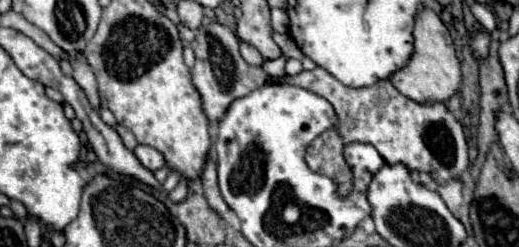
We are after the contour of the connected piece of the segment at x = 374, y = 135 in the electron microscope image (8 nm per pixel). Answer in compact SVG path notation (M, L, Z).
M317 67L313 71L303 71L295 77L285 77L281 81L289 81L293 85L305 87L323 99L327 99L337 115L337 125L323 131L309 147L307 147L307 165L313 171L323 171L323 175L331 175L343 183L343 191L347 191L347 181L339 175L339 157L341 149L347 143L371 143L381 157L389 163L403 163L411 173L429 173L437 185L443 185L447 179L461 179L469 169L467 143L463 135L461 123L449 113L445 103L421 105L405 95L401 95L389 81L375 83L371 87L345 87L331 73Z

